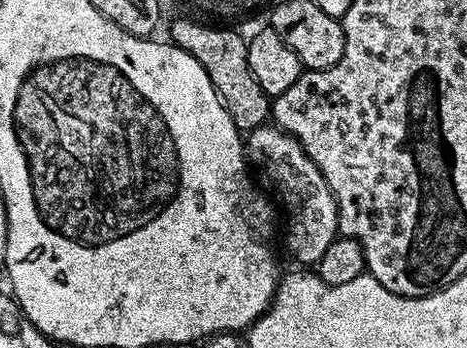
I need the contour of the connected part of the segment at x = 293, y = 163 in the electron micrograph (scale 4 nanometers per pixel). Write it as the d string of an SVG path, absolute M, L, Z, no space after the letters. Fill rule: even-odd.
M274 125L253 129L246 136L245 150L248 160L267 174L268 181L275 186L287 210L288 253L299 262L296 264L317 265L321 257L325 257L325 249L329 249L339 235L339 203L333 197L321 169L288 131Z

